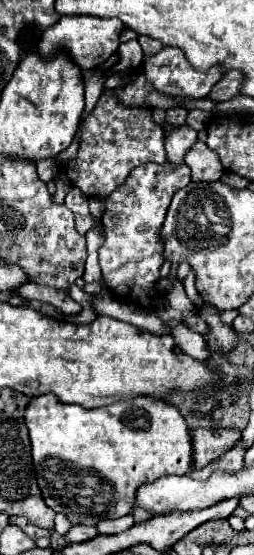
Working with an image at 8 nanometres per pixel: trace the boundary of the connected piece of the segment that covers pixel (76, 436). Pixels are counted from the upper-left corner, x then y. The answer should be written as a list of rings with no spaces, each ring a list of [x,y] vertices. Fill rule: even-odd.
[[[54,394],[36,396],[26,408],[26,426],[30,430],[36,480],[46,506],[64,514],[72,524],[96,526],[100,520],[120,518],[132,512],[136,490],[162,476],[184,476],[192,470],[192,438],[182,414],[168,402],[140,396],[124,404],[110,404],[86,410],[76,404],[64,404]]]

